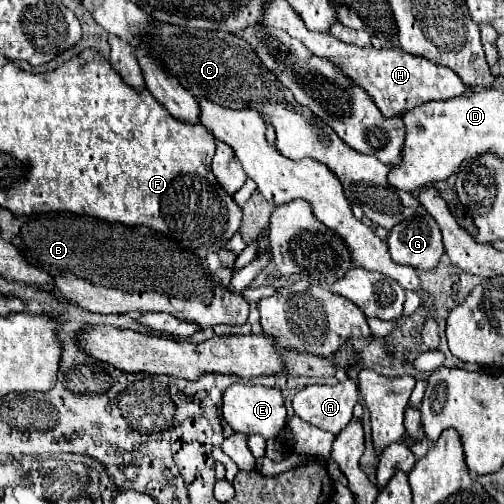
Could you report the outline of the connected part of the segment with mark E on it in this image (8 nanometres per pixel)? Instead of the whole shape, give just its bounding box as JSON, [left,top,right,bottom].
[222,383,286,439]

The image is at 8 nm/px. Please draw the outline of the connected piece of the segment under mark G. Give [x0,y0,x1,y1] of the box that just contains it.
[388,213,444,269]

